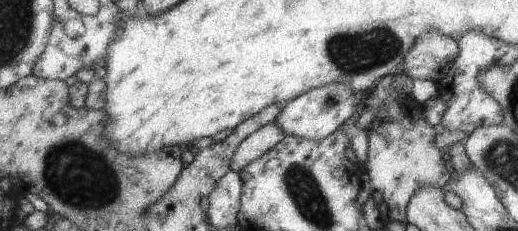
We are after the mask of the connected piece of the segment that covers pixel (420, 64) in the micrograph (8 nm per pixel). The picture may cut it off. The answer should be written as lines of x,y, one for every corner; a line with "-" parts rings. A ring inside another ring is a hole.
424,31
412,43
412,48
404,55
400,71
412,80
430,79
437,83
455,62
458,44
440,31

